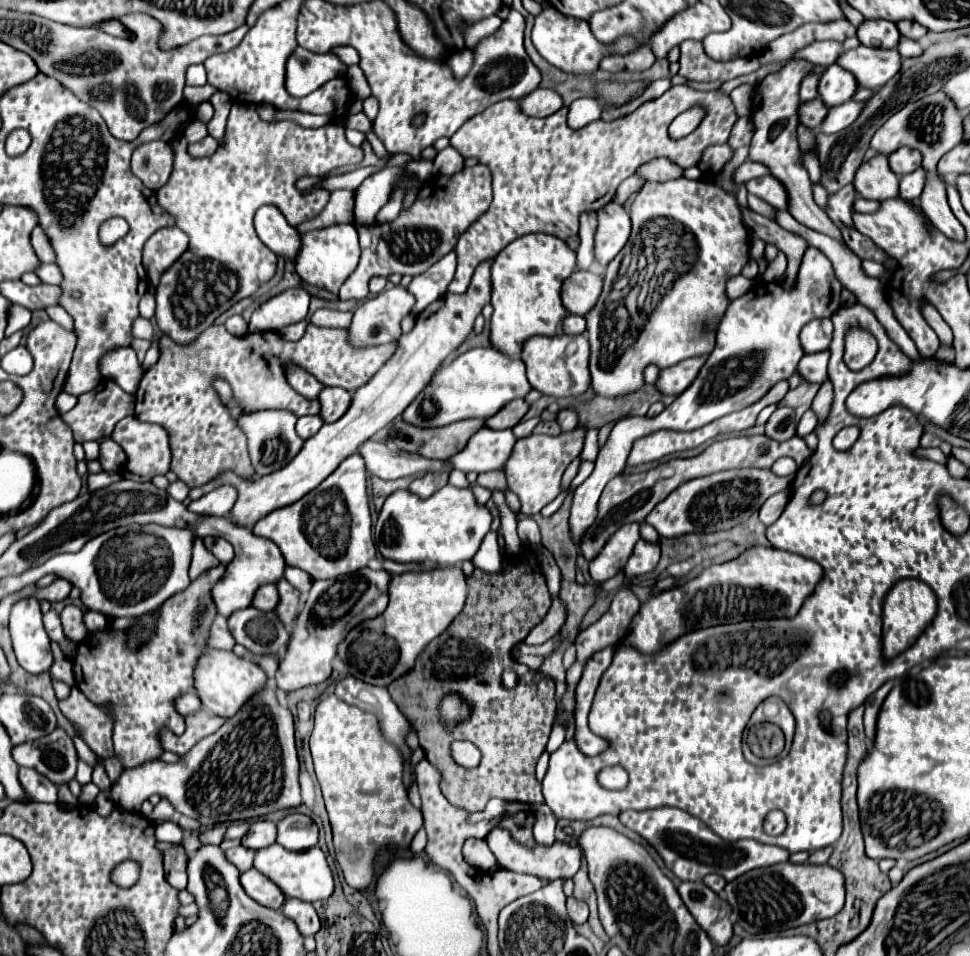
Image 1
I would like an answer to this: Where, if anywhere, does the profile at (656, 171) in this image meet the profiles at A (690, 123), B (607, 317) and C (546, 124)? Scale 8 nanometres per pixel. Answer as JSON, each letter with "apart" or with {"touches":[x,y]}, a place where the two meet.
{"A":"apart","B":{"touches":[663,181]},"C":{"touches":[661,156]}}

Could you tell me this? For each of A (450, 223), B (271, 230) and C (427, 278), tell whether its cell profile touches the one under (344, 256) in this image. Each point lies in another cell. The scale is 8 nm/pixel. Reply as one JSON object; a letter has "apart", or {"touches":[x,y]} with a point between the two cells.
{"A":{"touches":[357,262]},"B":{"touches":[300,248]},"C":"apart"}

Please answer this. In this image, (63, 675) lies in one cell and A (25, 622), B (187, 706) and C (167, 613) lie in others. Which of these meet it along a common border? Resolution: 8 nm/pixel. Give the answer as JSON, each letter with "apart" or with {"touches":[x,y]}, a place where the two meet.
{"A":{"touches":[52,656]},"B":"apart","C":{"touches":[73,673]}}

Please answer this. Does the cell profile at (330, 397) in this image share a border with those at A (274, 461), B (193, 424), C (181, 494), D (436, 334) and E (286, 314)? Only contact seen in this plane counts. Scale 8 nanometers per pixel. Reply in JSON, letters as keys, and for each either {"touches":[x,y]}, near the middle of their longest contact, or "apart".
{"A":"apart","B":{"touches":[340,387]},"C":"apart","D":{"touches":[343,414]},"E":"apart"}

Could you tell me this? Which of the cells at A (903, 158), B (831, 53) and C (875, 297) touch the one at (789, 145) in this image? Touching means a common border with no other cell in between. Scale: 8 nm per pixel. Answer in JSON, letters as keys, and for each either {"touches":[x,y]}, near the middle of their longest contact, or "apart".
{"A":"apart","B":{"touches":[810,61]},"C":{"touches":[813,229]}}

